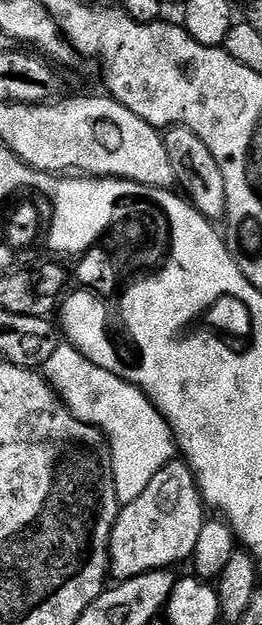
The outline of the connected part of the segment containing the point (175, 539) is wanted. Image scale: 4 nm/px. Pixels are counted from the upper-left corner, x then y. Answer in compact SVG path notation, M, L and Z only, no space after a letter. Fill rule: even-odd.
M186 462L183 463L166 463L153 481L149 481L145 493L120 510L111 534L113 562L110 574L116 580L132 579L146 571L175 565L171 563L189 559L197 549L197 537L201 537L201 529L209 522L209 514L203 508L196 472Z

